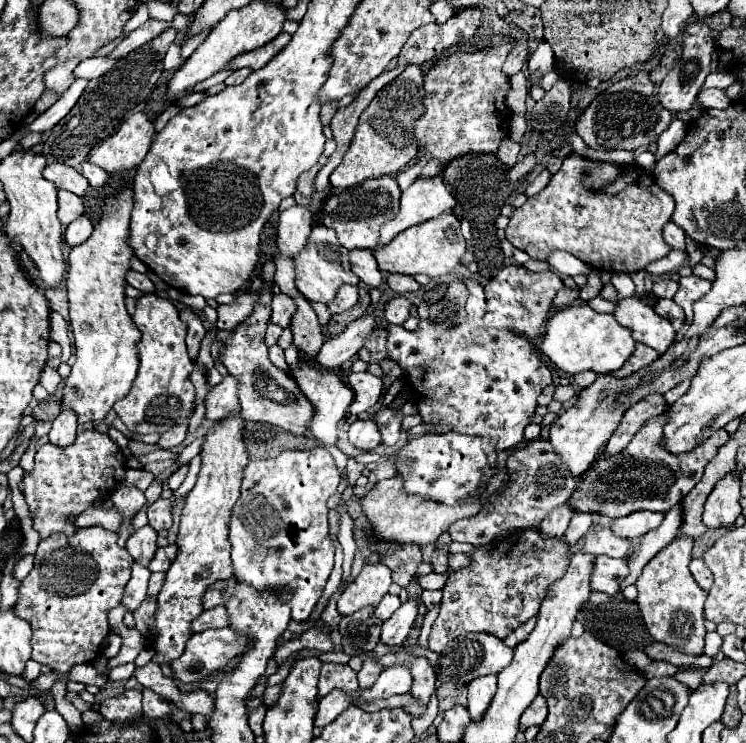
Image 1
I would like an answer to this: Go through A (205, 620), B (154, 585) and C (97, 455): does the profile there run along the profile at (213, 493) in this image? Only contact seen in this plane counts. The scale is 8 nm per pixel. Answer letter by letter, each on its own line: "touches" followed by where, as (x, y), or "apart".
A: touches (193, 621)
B: touches (162, 584)
C: apart

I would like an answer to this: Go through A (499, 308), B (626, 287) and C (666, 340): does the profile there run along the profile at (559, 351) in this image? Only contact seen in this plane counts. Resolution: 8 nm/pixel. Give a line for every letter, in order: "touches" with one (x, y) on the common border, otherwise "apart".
A: touches (544, 327)
B: apart
C: touches (624, 327)

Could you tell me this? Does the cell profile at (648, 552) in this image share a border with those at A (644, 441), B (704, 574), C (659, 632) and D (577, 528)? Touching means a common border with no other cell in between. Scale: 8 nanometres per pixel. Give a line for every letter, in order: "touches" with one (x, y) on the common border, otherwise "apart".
A: touches (672, 506)
B: apart
C: touches (652, 558)
D: apart

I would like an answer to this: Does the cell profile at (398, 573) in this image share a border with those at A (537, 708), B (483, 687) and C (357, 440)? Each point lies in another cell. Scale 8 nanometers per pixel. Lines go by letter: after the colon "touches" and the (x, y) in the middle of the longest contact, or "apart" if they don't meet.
A: apart
B: apart
C: apart

